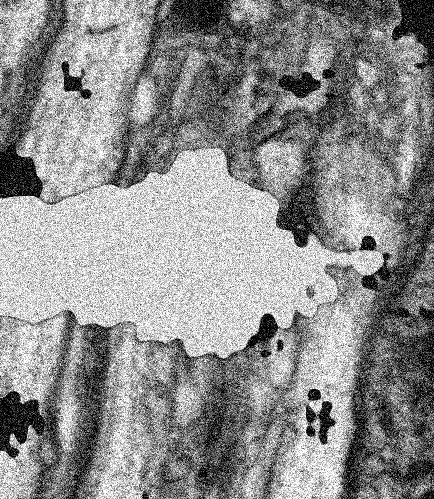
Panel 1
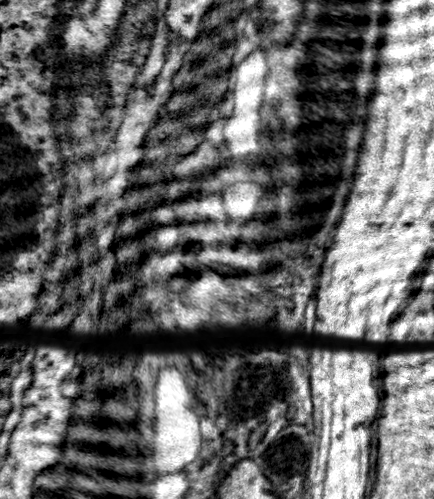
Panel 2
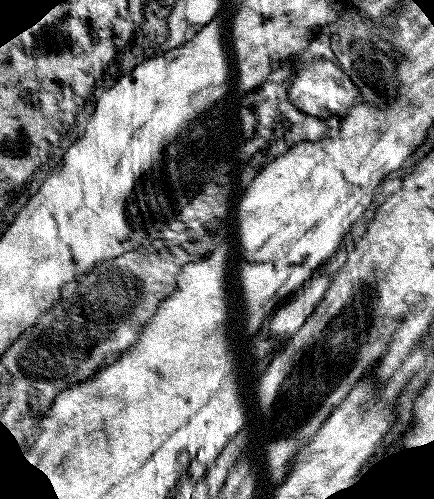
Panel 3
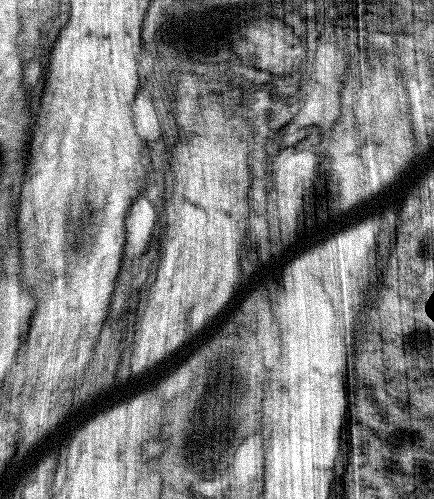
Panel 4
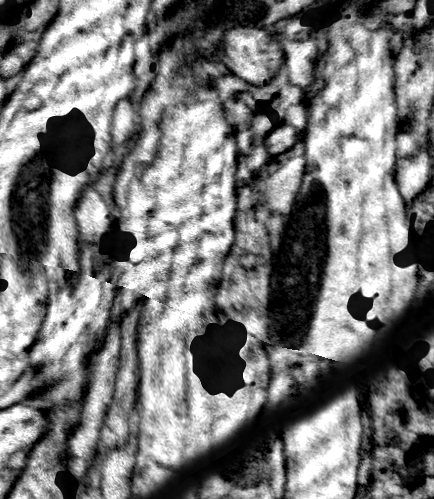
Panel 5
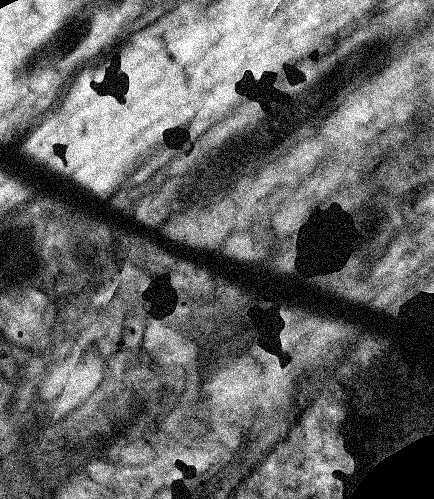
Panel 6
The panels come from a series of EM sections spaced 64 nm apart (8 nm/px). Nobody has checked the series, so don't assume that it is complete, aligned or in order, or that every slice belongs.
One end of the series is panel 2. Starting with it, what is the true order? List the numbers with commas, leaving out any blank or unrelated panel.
2, 6, 1, 4, 5, 3

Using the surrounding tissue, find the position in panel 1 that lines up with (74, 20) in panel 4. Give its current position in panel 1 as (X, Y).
(67, 24)

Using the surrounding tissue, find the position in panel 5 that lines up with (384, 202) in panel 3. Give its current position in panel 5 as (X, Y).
(135, 75)

